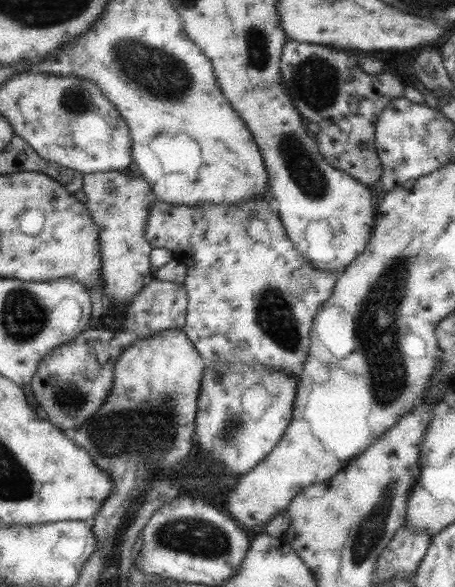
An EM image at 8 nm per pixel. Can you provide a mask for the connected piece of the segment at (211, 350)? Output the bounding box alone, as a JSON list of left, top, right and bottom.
[144,195,339,376]

